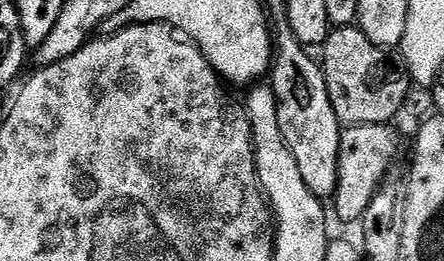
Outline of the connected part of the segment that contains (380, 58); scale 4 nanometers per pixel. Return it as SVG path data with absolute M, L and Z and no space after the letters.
M353 25L335 28L324 43L322 54L324 80L330 93L330 105L334 105L334 113L339 117L341 124L353 127L393 122L392 118L403 109L404 102L408 99L408 90L413 90L414 87L412 77L408 74L408 66L395 50L374 45L360 32L359 27Z

